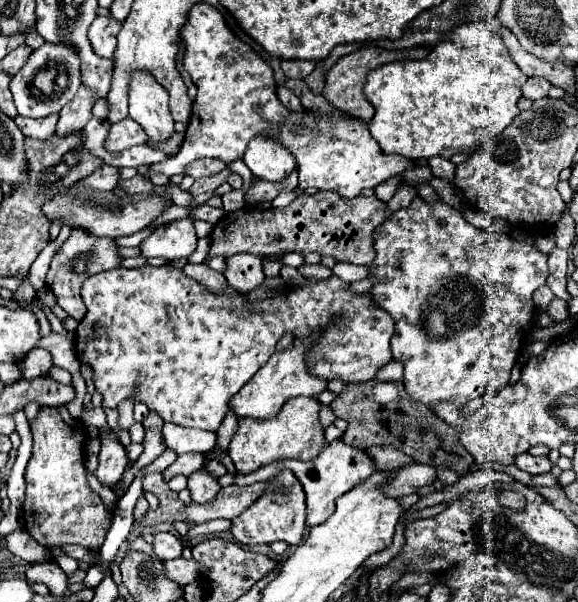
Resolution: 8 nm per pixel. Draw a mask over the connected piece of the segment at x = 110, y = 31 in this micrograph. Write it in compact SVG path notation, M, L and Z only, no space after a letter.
M98 16L92 26L90 26L90 32L88 32L88 38L92 42L92 48L98 56L102 58L112 58L114 56L114 50L116 50L116 36L122 28L122 22L116 22L114 18L104 18L104 16Z

